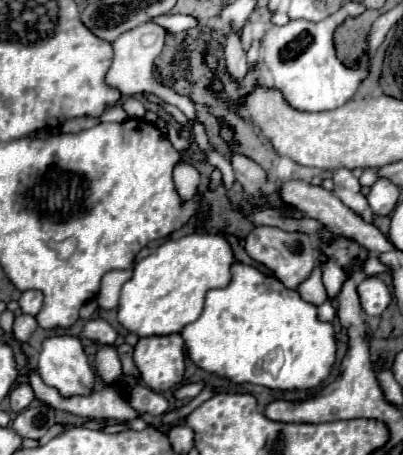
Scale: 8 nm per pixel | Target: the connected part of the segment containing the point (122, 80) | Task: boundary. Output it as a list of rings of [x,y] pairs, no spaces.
[[[142,23],[136,29],[122,33],[112,43],[114,45],[114,63],[106,75],[106,83],[112,85],[114,89],[118,89],[124,97],[132,97],[132,95],[140,95],[144,91],[150,91],[150,93],[158,95],[160,99],[164,99],[166,103],[176,105],[188,119],[194,119],[194,103],[188,97],[178,95],[176,91],[172,91],[168,87],[160,87],[160,83],[152,77],[152,65],[164,47],[164,37],[166,37],[166,29],[160,27],[158,23]]]

